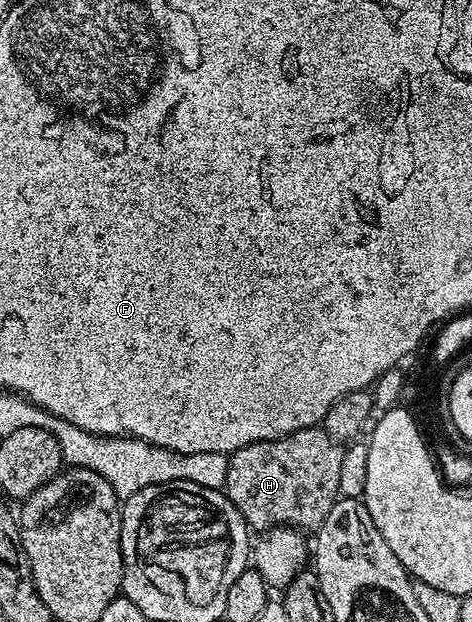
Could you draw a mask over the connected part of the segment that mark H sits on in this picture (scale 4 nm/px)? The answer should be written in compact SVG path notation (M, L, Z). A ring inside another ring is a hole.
M322 427L299 429L276 441L250 443L229 456L223 492L253 530L286 525L315 531L340 497L338 474L344 451L345 446Z

